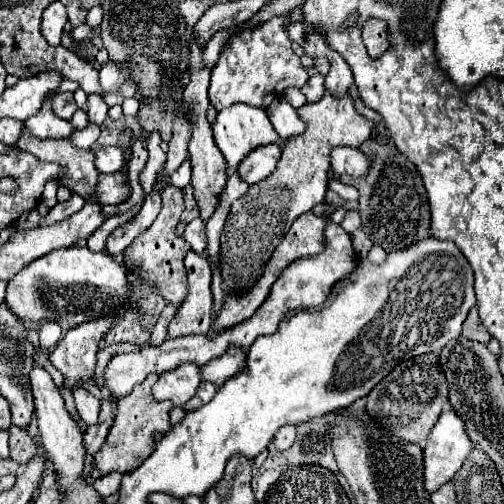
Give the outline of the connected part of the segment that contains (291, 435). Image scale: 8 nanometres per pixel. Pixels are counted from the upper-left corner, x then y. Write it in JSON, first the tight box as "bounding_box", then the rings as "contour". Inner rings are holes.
{"bounding_box":[273,426,295,450],"contour":[[[285,426],[277,432],[277,436],[273,438],[273,446],[275,450],[289,450],[295,442],[295,426]]]}

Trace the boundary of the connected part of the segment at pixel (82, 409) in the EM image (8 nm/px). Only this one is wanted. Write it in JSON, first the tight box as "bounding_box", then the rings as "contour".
{"bounding_box":[73,388,101,426],"contour":[[[77,388],[77,390],[73,392],[73,398],[75,398],[75,404],[77,404],[77,410],[79,410],[81,420],[83,420],[87,426],[93,426],[93,422],[97,422],[97,418],[99,418],[101,400],[95,398],[93,394],[89,394],[85,388]]]}

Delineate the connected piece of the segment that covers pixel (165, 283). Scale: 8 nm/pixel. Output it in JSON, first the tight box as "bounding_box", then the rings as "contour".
{"bounding_box":[125,184,189,304],"contour":[[[155,184],[155,188],[161,190],[161,198],[163,198],[163,208],[157,216],[157,220],[143,232],[137,236],[137,240],[125,250],[125,262],[137,264],[143,272],[143,278],[149,280],[151,284],[157,284],[161,296],[171,302],[171,304],[181,304],[185,300],[187,294],[187,272],[183,266],[183,258],[189,252],[189,244],[185,242],[185,238],[177,236],[175,226],[179,222],[179,216],[183,212],[183,192],[177,190],[173,184],[161,188]]]}

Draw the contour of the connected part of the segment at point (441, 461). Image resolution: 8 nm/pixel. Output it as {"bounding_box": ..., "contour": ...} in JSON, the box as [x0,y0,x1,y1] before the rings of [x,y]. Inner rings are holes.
{"bounding_box":[423,406,473,492],"contour":[[[449,406],[433,426],[423,450],[425,490],[433,492],[449,482],[471,450],[473,442],[469,442],[469,434],[465,434],[465,422],[461,422],[457,412]]]}

